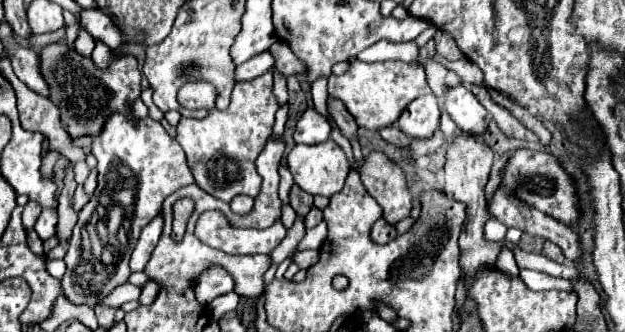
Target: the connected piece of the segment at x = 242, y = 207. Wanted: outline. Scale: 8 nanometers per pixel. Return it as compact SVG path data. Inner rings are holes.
M237 194L237 196L231 200L231 210L233 210L235 214L247 214L251 208L253 208L253 198L251 198L251 196Z

